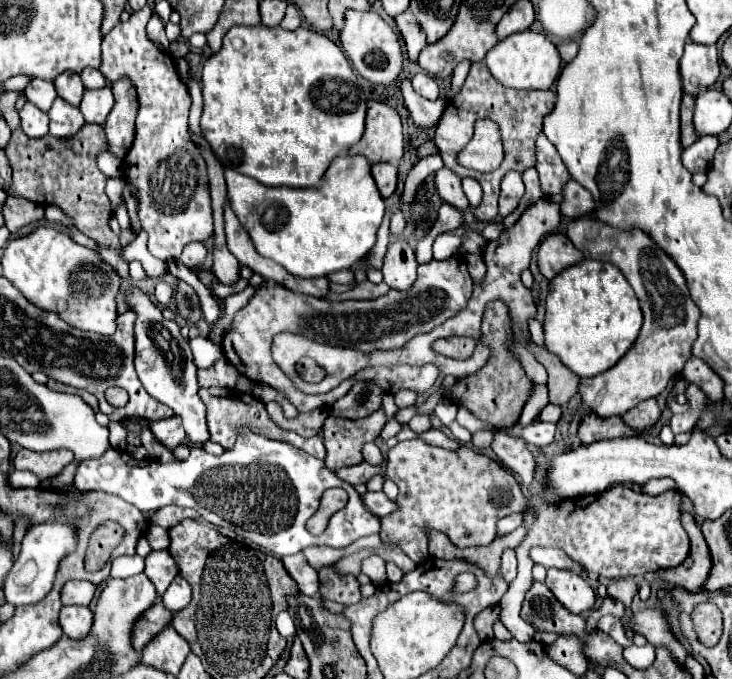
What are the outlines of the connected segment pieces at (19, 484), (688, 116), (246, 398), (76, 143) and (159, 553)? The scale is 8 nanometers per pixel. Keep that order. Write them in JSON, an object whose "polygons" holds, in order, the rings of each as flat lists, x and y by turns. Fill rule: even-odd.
{"polygons":[[[13,470,11,472,11,486,13,488,35,488,39,484,41,484,41,480,29,470]],[[683,94,683,102,681,102,681,144,683,148,689,148,697,140,697,132,693,126,693,104,695,104,695,98,691,94]],[[201,388,199,390,199,396,201,400,205,402,207,406,207,424,209,424,209,432,211,432,211,440,221,444,225,450,231,450,235,440,237,440,237,428,251,428,255,434,261,434,265,438,271,438,271,440,281,440,281,442,287,442,303,452,307,452,309,456,315,456,319,460,323,460,325,456,325,448,323,448,323,440,321,436,313,436,313,438,301,438,299,434,295,432,287,432,287,430,281,430,265,412,265,404,255,400,251,394,241,394,241,392,229,392,229,390,223,390,223,388]],[[85,124,75,136,69,138,29,138,19,130,13,132,11,144,7,144,5,154,13,168,13,194,27,198,39,206,59,206,69,218,75,220,75,226,97,242,99,254,107,260,121,278,129,280,129,262,121,256,119,236,109,228,113,210,105,194,105,174,97,168,97,156,107,150,107,138,103,126]],[[153,550,145,558,145,574,151,578,151,582,157,588,157,594,163,596,163,592,169,588,169,584,175,580,179,574,177,564,169,550]]]}

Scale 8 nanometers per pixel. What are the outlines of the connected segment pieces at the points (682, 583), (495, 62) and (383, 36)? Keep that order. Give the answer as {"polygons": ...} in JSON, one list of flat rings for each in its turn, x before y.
{"polygons":[[[683,512,681,516,683,528,689,534,691,540,691,548,689,548,689,556,683,564,675,566,675,568,667,568,667,570,659,570,659,578,671,586,679,586,685,588,687,592,697,592,703,586,703,580,707,580,709,568,711,568,711,554,707,548,707,542,701,534,701,528,697,526,693,514]],[[525,30,521,34,511,34,503,38,491,52,485,56,485,64,495,80,499,80,505,88,517,90,549,90,559,76,561,56,557,46,543,34,533,30]],[[347,12,345,16,345,26,343,32,339,34,343,52,351,60,353,68,371,84,379,86,391,86,399,80,403,72,403,52,397,40,397,34,391,30,389,24,381,20,379,14,375,12]]]}

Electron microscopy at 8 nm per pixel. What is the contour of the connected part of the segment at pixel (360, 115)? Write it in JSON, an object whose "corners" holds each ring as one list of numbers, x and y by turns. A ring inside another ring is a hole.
{"corners":[[233,26,223,48,203,64,203,116,201,128,223,166,255,178,265,186,313,188,331,160,345,154,363,136,365,94,341,48,327,36,309,28,293,32,281,26]]}

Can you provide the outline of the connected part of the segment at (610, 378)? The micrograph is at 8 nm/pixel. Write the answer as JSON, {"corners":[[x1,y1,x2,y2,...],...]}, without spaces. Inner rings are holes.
{"corners":[[583,216,569,222,567,236,575,244,575,248,579,248,585,254,585,258,613,262,629,280,643,310,643,328,629,352,607,372,595,378,581,380,581,400,597,416,623,416,639,402,659,396,667,388,669,380,681,374,685,362,691,358,691,346,697,338,699,308,687,292,679,268,675,268,673,260,667,254,655,248,655,244,645,232,623,232,591,216],[599,396,601,404,597,404]]}

